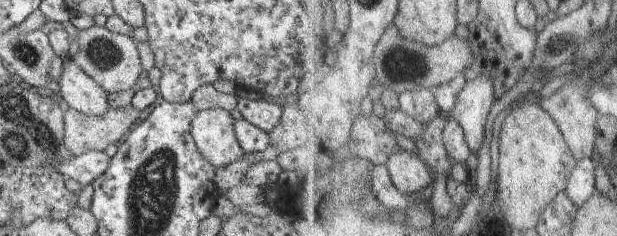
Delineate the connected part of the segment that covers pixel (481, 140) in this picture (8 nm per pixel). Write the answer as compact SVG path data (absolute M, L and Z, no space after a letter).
M489 77L471 81L460 96L458 107L449 115L460 120L467 133L468 143L480 153L486 143L486 125L494 109L497 91Z

